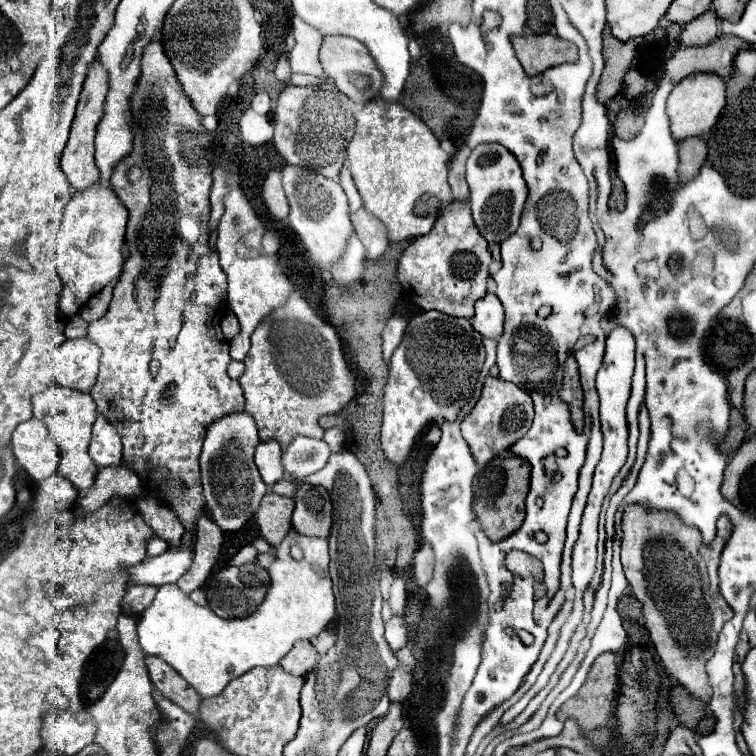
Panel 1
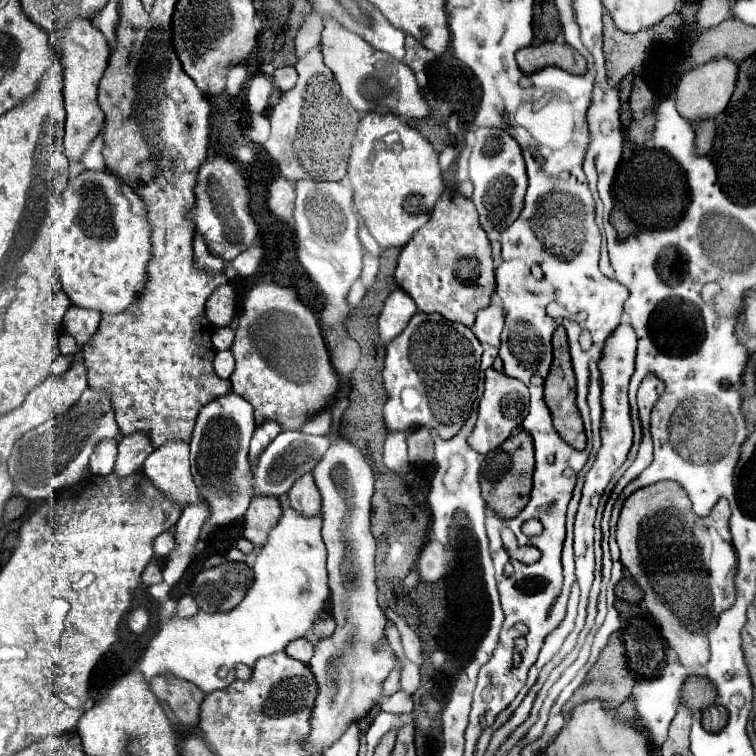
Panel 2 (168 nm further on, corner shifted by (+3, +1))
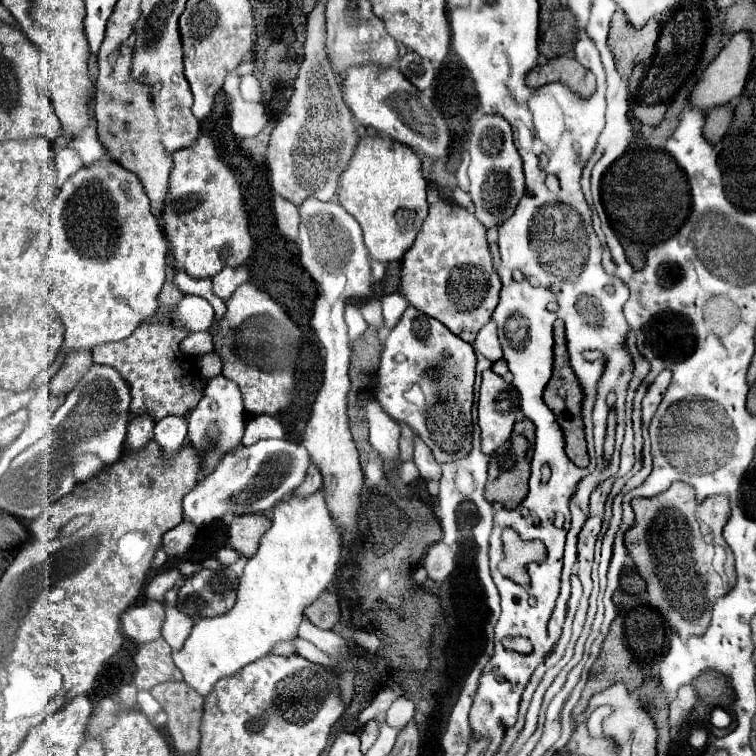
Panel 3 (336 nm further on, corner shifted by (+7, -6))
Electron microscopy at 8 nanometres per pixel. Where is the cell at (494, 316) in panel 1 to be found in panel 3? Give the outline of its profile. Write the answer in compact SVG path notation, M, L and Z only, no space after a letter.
M490 320L476 336L474 342L474 350L484 354L490 362L496 362L498 358L502 358L502 348L500 348L500 340L498 340L498 332L496 332L496 322Z

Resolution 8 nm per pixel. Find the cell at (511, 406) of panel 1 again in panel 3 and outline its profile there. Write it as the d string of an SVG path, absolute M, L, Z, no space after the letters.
M492 370L482 372L482 388L478 398L478 426L482 430L480 450L484 454L492 454L510 438L518 412L520 398L516 392L514 400L514 386Z

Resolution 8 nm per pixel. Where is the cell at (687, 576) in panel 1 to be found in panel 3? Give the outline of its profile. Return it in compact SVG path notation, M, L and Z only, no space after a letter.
M674 482L654 498L634 498L632 510L634 526L626 530L624 546L646 582L648 602L684 642L690 636L702 636L710 626L714 602L736 586L734 556L722 538L722 528L730 518L728 496L696 502L690 486Z

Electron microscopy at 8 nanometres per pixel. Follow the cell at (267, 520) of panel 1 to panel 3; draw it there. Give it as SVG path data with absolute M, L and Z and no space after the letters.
M242 514L234 516L230 524L230 544L242 556L250 558L258 550L258 542L262 534L270 528L270 518L264 514Z

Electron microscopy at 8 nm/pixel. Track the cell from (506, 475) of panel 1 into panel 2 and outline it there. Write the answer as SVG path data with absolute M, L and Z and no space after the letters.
M520 429L514 431L500 447L486 455L486 461L480 471L482 497L490 509L494 509L500 517L516 517L528 503L532 491L532 473L534 473L534 441L530 433Z

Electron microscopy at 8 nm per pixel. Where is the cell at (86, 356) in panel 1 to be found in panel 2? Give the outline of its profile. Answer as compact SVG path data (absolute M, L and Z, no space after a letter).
M58 355L54 361L52 361L52 369L50 369L50 375L62 375L68 367L70 367L70 363L72 363L72 357L68 355L68 357L62 357L62 355Z

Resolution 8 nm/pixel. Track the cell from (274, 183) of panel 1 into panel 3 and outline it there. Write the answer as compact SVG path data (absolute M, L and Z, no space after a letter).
M276 196L274 198L274 214L276 214L276 226L278 226L278 230L288 240L296 240L296 236L298 236L298 224L300 224L300 216L298 216L296 204L292 204L290 200L286 200L282 196Z

